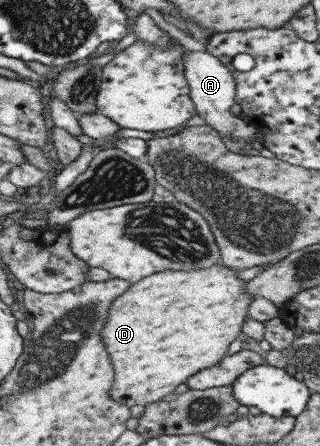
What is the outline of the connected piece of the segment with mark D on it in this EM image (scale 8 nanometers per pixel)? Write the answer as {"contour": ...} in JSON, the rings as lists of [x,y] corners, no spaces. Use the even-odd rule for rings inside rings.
{"contour":[[[218,260],[216,265],[206,267],[205,269],[192,269],[191,271],[173,271],[165,270],[159,273],[152,273],[147,277],[139,279],[121,294],[115,298],[107,310],[107,317],[104,319],[104,324],[101,330],[99,330],[99,337],[105,345],[105,351],[107,352],[109,361],[112,365],[113,370],[113,385],[109,388],[109,398],[113,402],[126,406],[127,408],[139,405],[147,406],[149,403],[154,403],[165,397],[165,395],[173,393],[174,389],[181,383],[184,383],[188,377],[191,377],[194,373],[215,365],[227,351],[227,346],[233,339],[239,335],[241,331],[242,322],[245,321],[247,315],[247,308],[249,302],[253,299],[250,293],[246,292],[244,285],[246,282],[235,278],[237,269],[229,269],[222,265],[222,262]]]}

